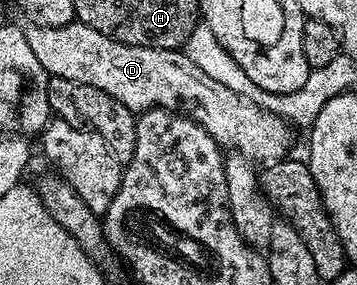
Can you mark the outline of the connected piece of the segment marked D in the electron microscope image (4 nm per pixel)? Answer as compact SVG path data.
M79 22L61 28L32 26L27 33L30 50L34 50L49 77L98 86L98 90L106 90L110 98L118 98L118 102L134 114L147 112L150 108L183 109L203 126L221 149L231 150L253 162L280 160L292 144L294 128L289 121L259 108L253 100L234 94L234 90L222 86L222 82L214 82L214 78L202 74L183 51L130 46L106 38L106 34L98 34L98 30Z

